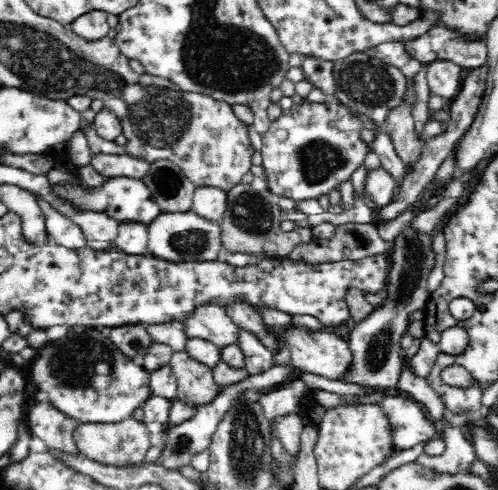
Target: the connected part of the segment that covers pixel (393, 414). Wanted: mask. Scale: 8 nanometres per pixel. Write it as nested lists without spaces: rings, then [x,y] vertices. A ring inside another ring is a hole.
[[[386,395],[378,403],[390,419],[393,441],[399,450],[408,450],[420,442],[436,438],[437,422],[424,414],[417,402]]]

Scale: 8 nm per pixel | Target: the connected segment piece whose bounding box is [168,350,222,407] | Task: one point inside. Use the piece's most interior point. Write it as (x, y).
(195, 385)

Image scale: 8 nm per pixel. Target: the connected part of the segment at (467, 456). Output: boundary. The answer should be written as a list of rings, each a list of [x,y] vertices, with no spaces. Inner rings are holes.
[[[444,412],[439,420],[441,419],[444,422],[442,425],[444,428],[444,452],[440,456],[422,453],[415,462],[440,473],[468,472],[468,464],[477,458],[473,444],[468,439],[464,428],[450,424],[451,415],[449,413]]]

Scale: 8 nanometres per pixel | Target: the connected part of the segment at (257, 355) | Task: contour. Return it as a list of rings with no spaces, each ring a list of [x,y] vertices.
[[[237,326],[238,345],[244,355],[245,369],[248,374],[255,375],[268,370],[273,365],[273,352],[256,337],[256,334]]]

